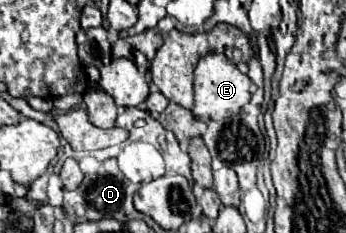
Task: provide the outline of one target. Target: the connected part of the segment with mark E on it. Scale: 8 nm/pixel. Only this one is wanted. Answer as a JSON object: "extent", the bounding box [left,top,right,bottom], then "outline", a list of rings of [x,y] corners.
{"extent":[193,53,251,119],"outline":[[[213,53],[207,55],[199,61],[199,65],[195,67],[195,107],[193,107],[193,115],[197,115],[197,119],[229,119],[233,115],[237,115],[237,111],[241,111],[241,107],[245,103],[249,103],[251,93],[251,79],[247,75],[243,75],[235,65],[231,65],[227,61],[225,55],[221,53]]]}

